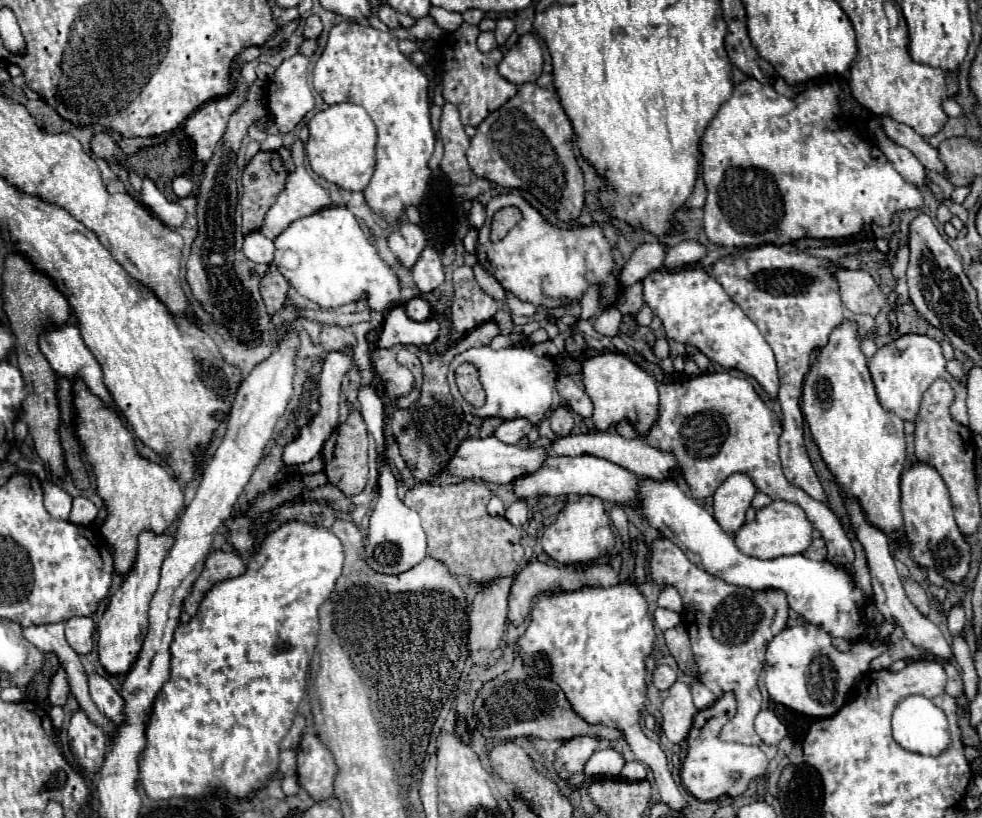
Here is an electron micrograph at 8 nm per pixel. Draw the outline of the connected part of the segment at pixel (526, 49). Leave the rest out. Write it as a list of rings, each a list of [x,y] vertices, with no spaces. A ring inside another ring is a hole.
[[[525,34],[505,54],[499,74],[515,86],[535,82],[543,72],[543,50],[533,34]]]

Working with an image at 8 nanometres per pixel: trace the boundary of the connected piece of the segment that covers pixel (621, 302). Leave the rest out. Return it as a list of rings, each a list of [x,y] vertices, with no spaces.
[[[641,284],[629,286],[615,302],[615,308],[621,310],[621,314],[637,314],[645,302],[641,300]]]

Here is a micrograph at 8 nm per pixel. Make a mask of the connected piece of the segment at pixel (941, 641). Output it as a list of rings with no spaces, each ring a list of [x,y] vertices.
[[[847,500],[847,510],[849,510],[849,516],[851,516],[851,522],[855,526],[855,534],[859,538],[859,542],[863,544],[865,548],[865,554],[867,554],[867,562],[869,562],[869,572],[871,572],[871,582],[873,582],[873,604],[879,608],[879,612],[885,616],[887,622],[893,624],[893,632],[889,636],[889,648],[871,660],[869,668],[879,672],[879,670],[887,670],[895,660],[901,660],[901,658],[921,658],[925,654],[933,654],[935,656],[935,662],[945,666],[951,662],[953,658],[953,652],[951,652],[951,646],[947,644],[947,640],[943,638],[941,630],[937,624],[929,622],[927,616],[923,616],[917,606],[913,606],[901,586],[901,580],[899,580],[899,574],[895,570],[895,564],[893,564],[893,550],[891,550],[891,542],[887,538],[887,534],[883,534],[879,528],[871,526],[863,512],[861,512],[861,506],[855,502],[855,500]]]

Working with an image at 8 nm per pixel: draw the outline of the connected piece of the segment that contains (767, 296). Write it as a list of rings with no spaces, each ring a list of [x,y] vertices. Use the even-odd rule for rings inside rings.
[[[775,244],[729,254],[715,262],[711,270],[711,276],[757,324],[759,332],[775,354],[779,372],[777,400],[783,408],[783,434],[779,438],[783,472],[793,486],[801,488],[819,502],[825,502],[825,492],[803,444],[803,414],[799,408],[799,396],[805,374],[809,372],[811,352],[815,348],[823,348],[829,340],[829,334],[839,326],[839,314],[843,306],[837,294],[837,282],[833,278],[835,270],[837,266],[833,262],[813,258],[803,252],[785,252]]]

